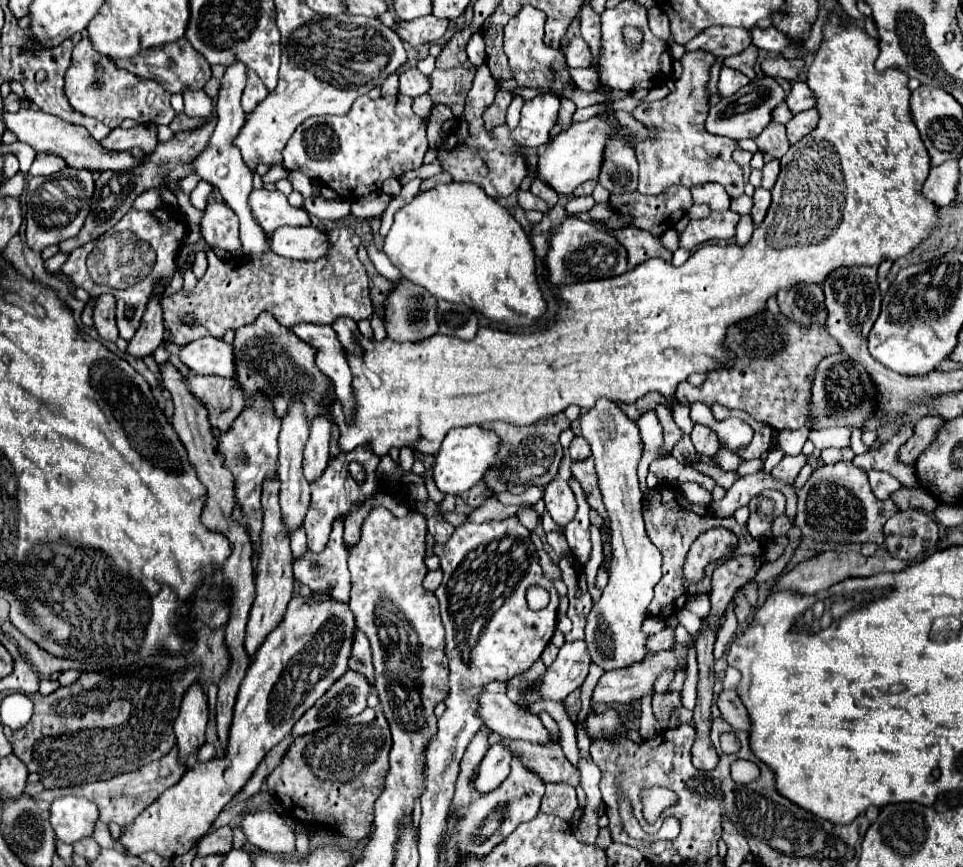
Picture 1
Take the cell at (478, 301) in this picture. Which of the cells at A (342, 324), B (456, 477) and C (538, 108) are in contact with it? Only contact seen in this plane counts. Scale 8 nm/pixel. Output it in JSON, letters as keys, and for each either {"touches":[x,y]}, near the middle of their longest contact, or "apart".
{"A":"apart","B":"apart","C":{"touches":[479,186]}}

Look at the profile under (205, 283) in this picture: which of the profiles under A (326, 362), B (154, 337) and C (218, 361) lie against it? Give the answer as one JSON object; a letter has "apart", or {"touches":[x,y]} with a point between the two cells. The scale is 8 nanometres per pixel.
{"A":{"touches":[310,323]},"B":{"touches":[162,317]},"C":{"touches":[202,337]}}

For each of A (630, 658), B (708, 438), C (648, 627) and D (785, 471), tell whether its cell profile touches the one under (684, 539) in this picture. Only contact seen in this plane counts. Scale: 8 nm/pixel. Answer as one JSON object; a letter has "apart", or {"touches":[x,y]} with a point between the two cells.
{"A":{"touches":[661,560]},"B":"apart","C":{"touches":[656,616]},"D":"apart"}

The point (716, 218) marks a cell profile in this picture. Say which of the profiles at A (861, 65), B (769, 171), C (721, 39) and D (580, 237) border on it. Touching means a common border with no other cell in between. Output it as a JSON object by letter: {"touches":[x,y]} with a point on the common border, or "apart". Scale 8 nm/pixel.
{"A":{"touches":[707,242]},"B":"apart","C":"apart","D":"apart"}

